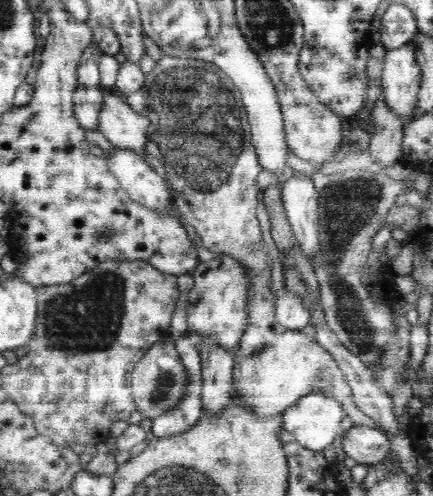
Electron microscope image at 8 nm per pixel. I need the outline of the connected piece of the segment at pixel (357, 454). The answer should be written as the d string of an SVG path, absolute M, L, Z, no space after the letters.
M353 424L342 438L342 452L359 464L371 466L391 452L388 436L377 426Z

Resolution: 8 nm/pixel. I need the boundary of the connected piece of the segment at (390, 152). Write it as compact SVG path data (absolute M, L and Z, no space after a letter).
M383 93L370 112L374 118L372 122L374 134L368 148L370 157L382 167L392 168L399 164L403 156L402 130L406 128L405 122L386 107Z

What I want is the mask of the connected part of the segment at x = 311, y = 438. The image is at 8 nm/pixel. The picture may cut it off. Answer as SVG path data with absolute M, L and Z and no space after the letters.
M312 393L299 398L292 406L282 412L284 429L292 433L298 443L313 451L322 451L334 442L341 430L340 425L345 417L342 403L322 393Z

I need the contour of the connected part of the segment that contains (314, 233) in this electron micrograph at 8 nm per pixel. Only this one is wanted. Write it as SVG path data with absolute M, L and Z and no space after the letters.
M295 173L294 177L289 178L284 183L282 189L283 207L302 252L307 256L307 258L318 260L318 254L322 252L322 243L318 238L318 234L320 234L319 212L317 211L319 202L318 191L316 190L314 183L310 178L306 177L306 175Z

